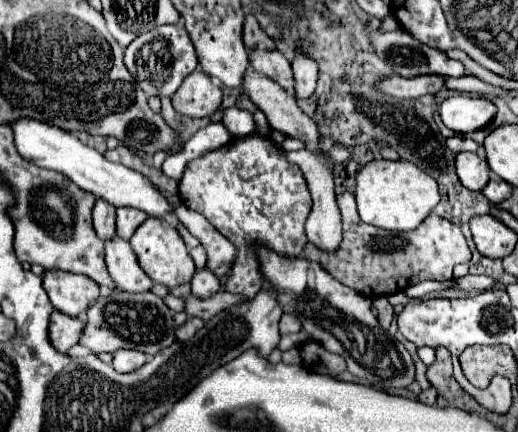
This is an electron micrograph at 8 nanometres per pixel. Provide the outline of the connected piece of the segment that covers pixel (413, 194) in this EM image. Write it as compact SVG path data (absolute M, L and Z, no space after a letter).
M373 160L365 164L357 174L355 186L357 210L365 224L383 230L415 230L439 204L439 190L435 178L429 178L423 170L405 160Z

